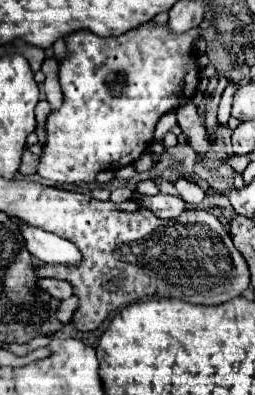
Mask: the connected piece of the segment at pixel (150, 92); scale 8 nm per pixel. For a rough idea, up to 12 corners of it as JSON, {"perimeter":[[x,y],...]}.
{"perimeter":[[149,20],[67,34],[37,174],[133,164],[197,92],[193,42]]}

